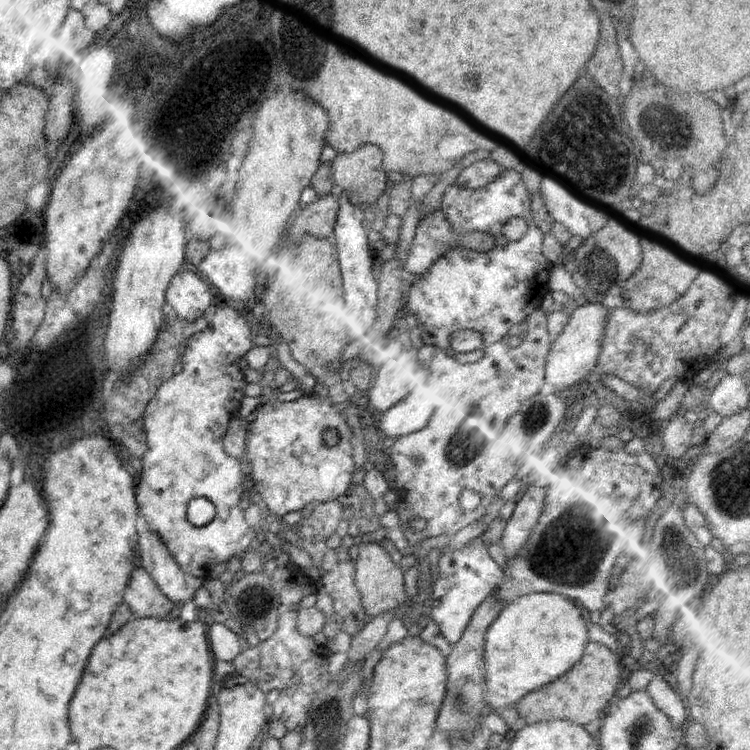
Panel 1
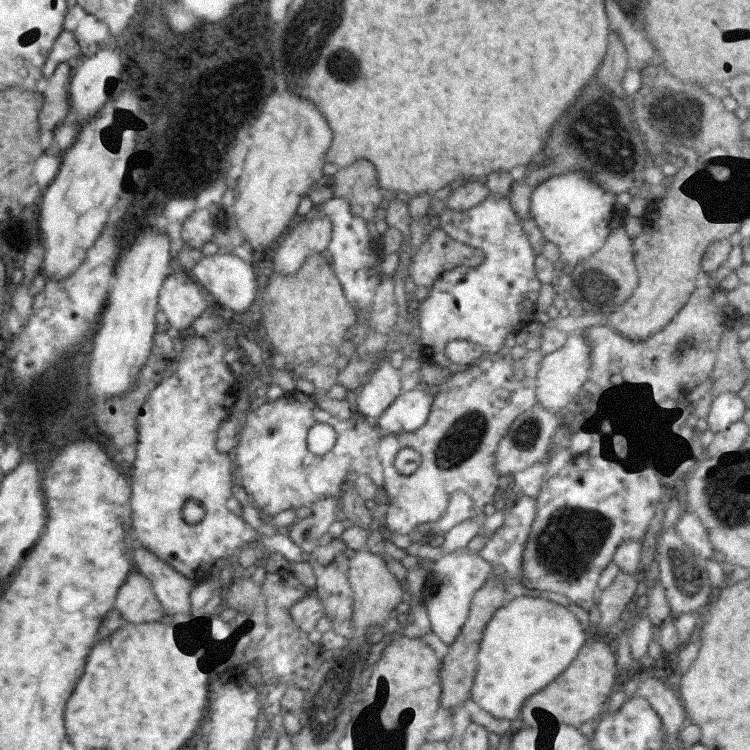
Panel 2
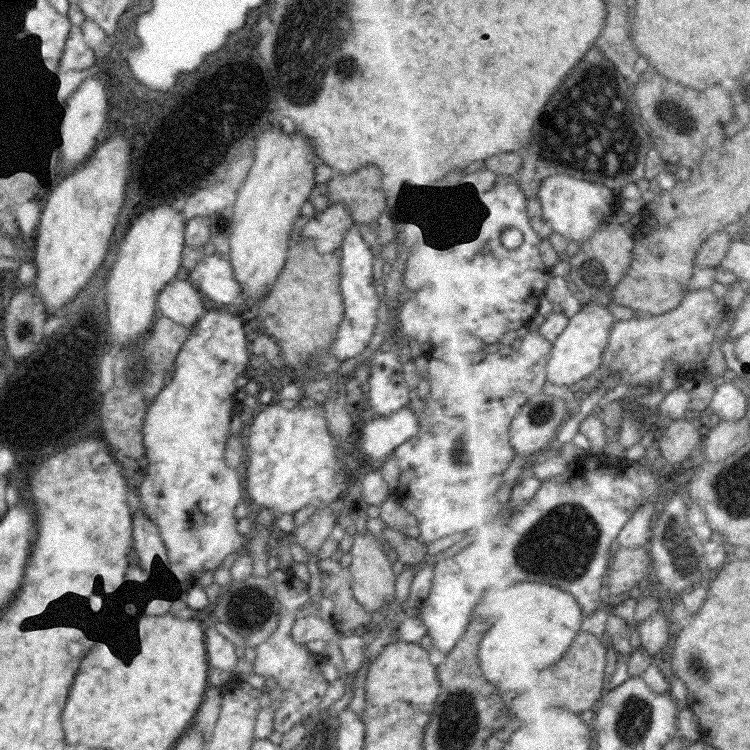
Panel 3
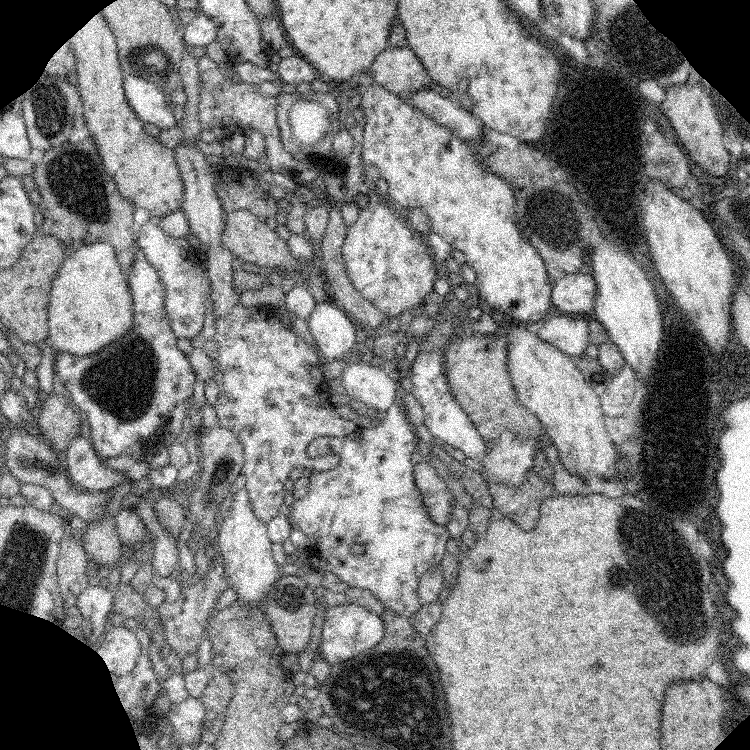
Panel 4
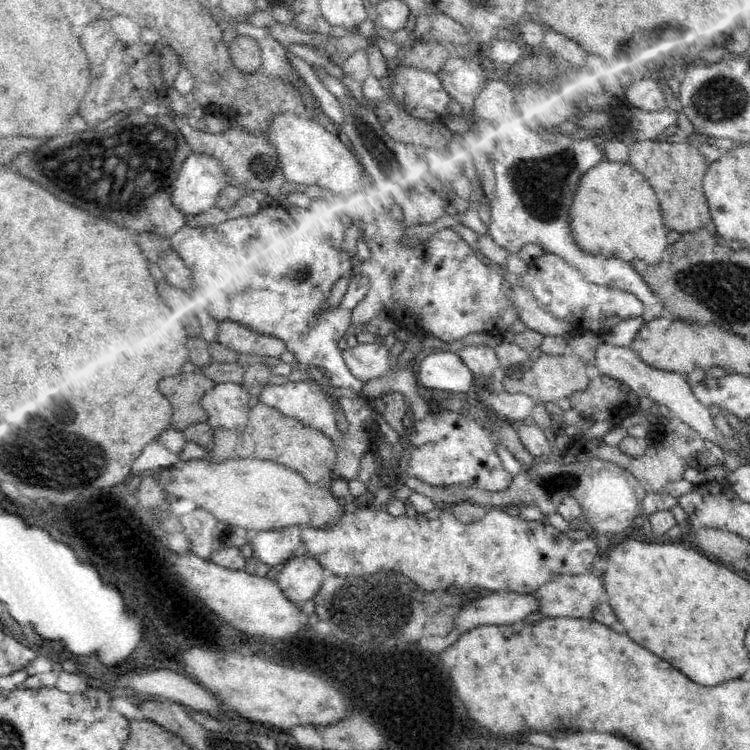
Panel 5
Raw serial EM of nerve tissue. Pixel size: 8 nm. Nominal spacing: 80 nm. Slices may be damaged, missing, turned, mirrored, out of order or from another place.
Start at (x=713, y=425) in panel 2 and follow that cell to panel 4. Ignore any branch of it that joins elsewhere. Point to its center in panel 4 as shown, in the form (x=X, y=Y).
(x=95, y=604)

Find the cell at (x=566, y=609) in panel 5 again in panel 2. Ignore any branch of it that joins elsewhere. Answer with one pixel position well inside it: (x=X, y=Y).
(x=136, y=602)

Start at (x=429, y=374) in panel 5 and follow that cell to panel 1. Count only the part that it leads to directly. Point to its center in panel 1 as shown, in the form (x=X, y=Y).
(x=411, y=416)

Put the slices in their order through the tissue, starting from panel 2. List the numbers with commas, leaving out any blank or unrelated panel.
2, 1, 3, 4, 5

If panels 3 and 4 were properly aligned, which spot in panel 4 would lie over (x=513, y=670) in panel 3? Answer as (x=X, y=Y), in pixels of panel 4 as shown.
(x=78, y=262)

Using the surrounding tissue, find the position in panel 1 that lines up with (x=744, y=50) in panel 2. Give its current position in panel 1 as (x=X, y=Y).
(x=736, y=53)

